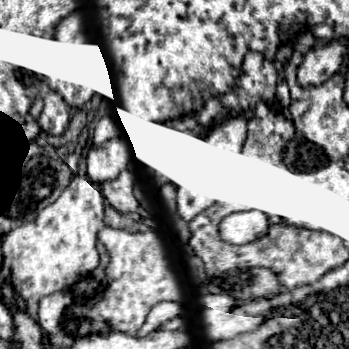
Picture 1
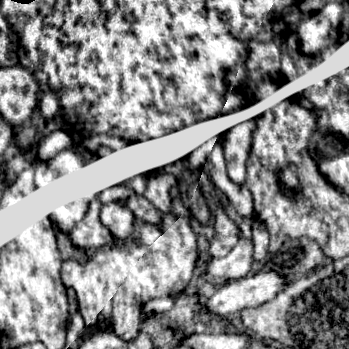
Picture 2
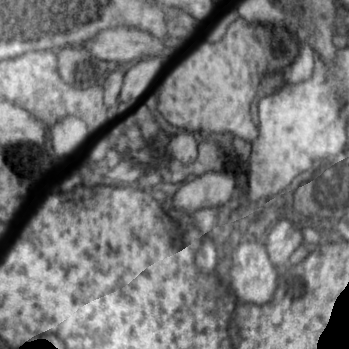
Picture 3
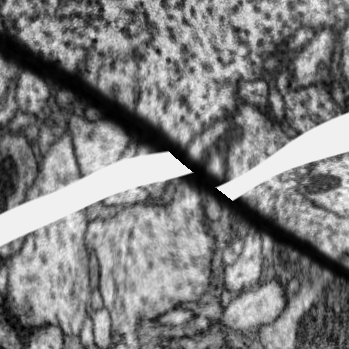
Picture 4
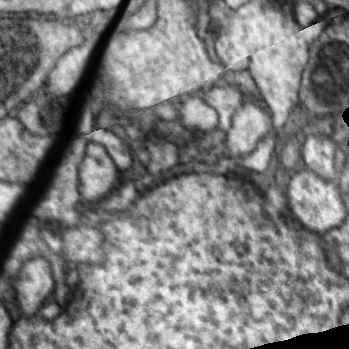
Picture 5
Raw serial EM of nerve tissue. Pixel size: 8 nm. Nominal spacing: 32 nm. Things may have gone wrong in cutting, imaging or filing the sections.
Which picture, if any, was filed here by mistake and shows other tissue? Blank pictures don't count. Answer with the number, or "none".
none

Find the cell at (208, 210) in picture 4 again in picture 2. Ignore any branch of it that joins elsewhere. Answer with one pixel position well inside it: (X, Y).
(197, 206)

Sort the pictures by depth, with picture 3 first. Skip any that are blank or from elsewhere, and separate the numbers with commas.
3, 1, 5, 2, 4

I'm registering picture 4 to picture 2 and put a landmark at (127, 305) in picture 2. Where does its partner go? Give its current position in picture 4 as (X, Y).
(125, 324)

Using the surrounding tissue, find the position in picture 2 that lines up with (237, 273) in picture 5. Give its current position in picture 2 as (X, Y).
(100, 31)

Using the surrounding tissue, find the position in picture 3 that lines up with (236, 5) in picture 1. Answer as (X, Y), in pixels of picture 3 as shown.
(18, 268)

